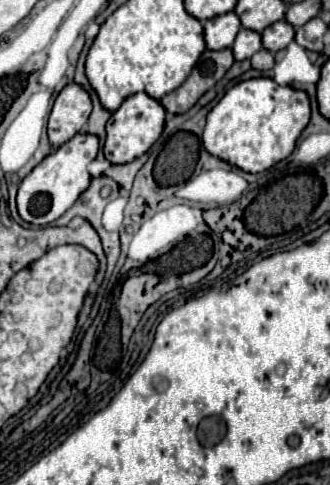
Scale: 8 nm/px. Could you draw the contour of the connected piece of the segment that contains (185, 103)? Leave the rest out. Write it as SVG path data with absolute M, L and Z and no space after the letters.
M206 50L202 52L200 60L196 62L192 74L186 78L186 82L176 88L174 92L166 94L164 98L160 98L160 104L164 106L166 112L170 114L182 114L186 110L190 110L196 100L210 90L226 72L228 68L234 64L234 56L232 50Z

